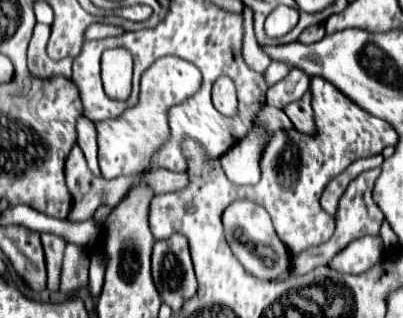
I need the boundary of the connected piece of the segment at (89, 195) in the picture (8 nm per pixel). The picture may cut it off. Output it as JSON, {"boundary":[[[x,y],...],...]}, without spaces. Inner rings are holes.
{"boundary":[[[76,144],[71,149],[65,162],[65,181],[73,198],[73,208],[69,213],[69,221],[79,222],[93,218],[99,206],[113,208],[125,192],[131,188],[135,176],[131,178],[115,178],[115,180],[101,180],[91,174],[87,168],[85,156]],[[98,184],[105,184],[107,188],[98,188]]]}

